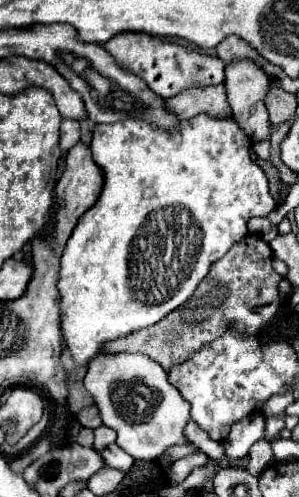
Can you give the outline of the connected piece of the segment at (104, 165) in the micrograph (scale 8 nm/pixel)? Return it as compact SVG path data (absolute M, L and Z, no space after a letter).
M199 114L197 118L181 120L175 130L161 130L161 128L157 128L151 122L145 122L145 120L123 120L123 122L115 122L115 124L97 124L93 128L91 152L93 152L95 164L103 172L105 182L103 182L103 190L101 190L97 202L79 218L79 224L75 226L69 242L65 246L65 252L63 252L63 258L61 258L61 282L59 282L61 330L63 330L63 338L65 338L65 342L67 342L67 346L69 346L77 364L85 364L93 356L97 356L99 354L97 350L105 342L115 340L117 336L131 334L133 330L139 330L139 328L147 328L147 326L159 322L161 318L165 318L175 308L179 308L193 294L197 284L207 276L209 268L223 254L227 254L227 250L235 242L239 242L241 238L247 236L249 218L267 216L271 210L275 210L277 204L275 204L275 200L269 192L267 176L251 160L249 150L251 150L249 136L237 126L237 122L233 118L213 118L209 114Z

